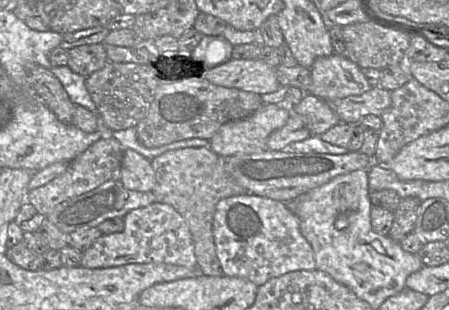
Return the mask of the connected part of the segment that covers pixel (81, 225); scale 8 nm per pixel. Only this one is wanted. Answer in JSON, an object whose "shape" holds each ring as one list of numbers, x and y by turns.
{"shape":[[109,180,84,194,72,197,56,205,47,215,55,226,69,234,80,229,98,227,103,221,124,217,129,211,157,202,153,191,140,192,124,187,120,180]]}

